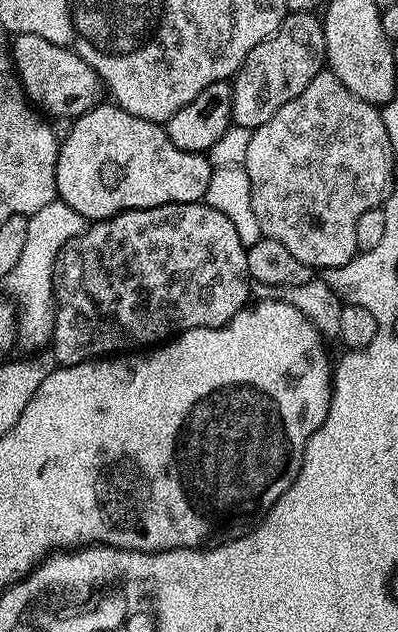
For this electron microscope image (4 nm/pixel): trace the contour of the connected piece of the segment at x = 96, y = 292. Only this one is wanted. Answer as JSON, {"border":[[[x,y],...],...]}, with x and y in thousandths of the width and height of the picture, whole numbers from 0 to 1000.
{"border":[[[513,318],[503,321],[422,321],[397,328],[372,328],[357,334],[304,334],[274,347],[246,347],[216,358],[198,375],[168,381],[146,400],[133,427],[133,535],[128,554],[146,576],[186,581],[193,574],[219,574],[236,568],[281,563],[286,559],[324,559],[337,552],[364,552],[377,546],[402,546],[460,524],[492,517],[558,517],[575,511],[590,495],[628,478],[626,427],[621,426],[621,394],[590,366],[580,343],[560,343],[550,331],[530,331]]]}

